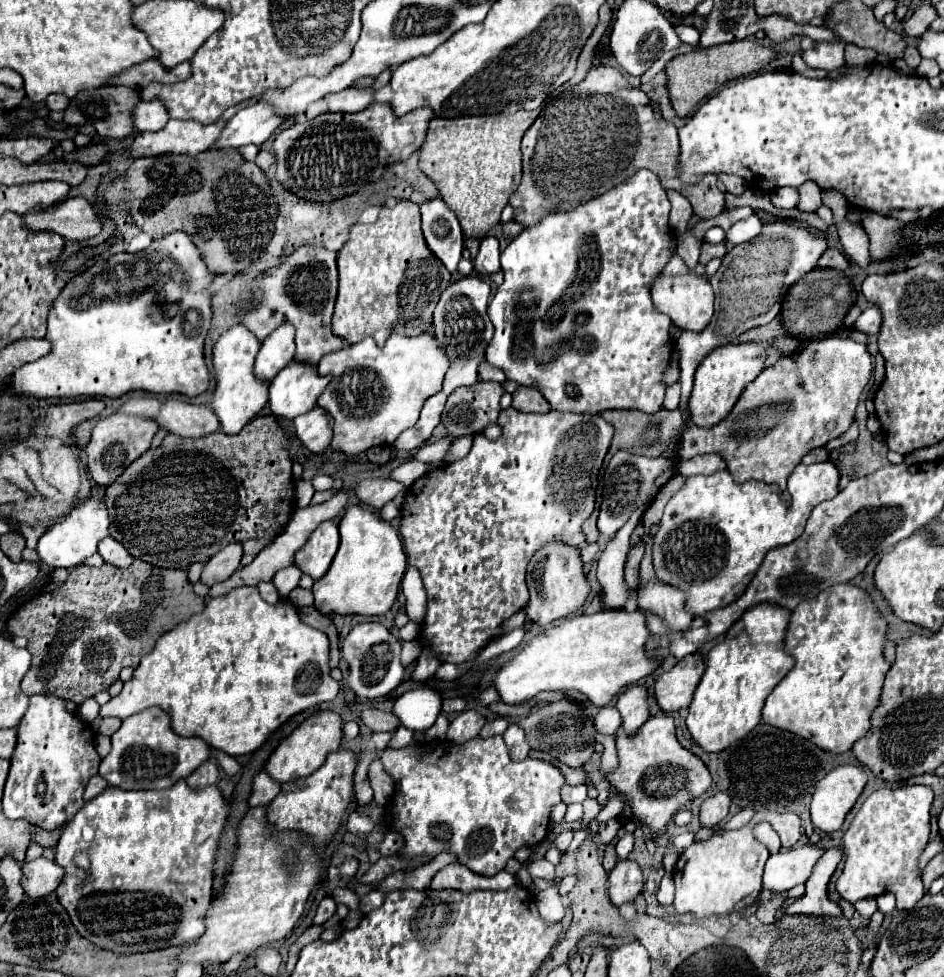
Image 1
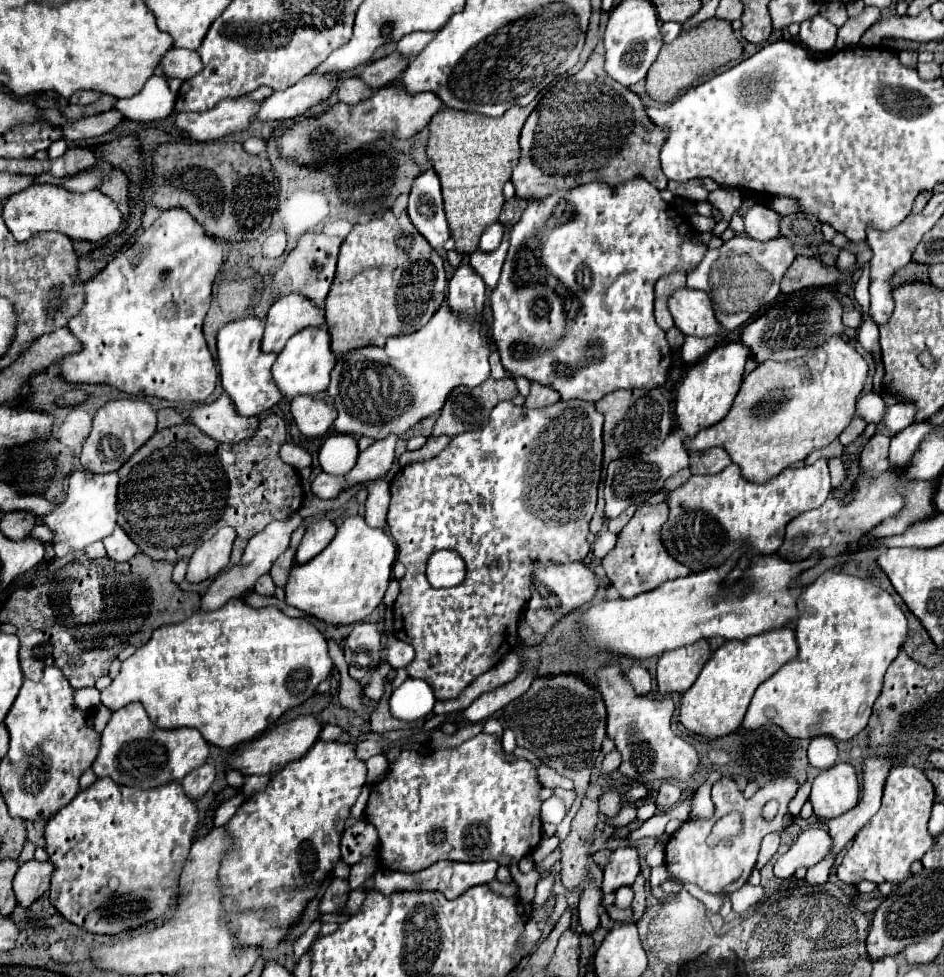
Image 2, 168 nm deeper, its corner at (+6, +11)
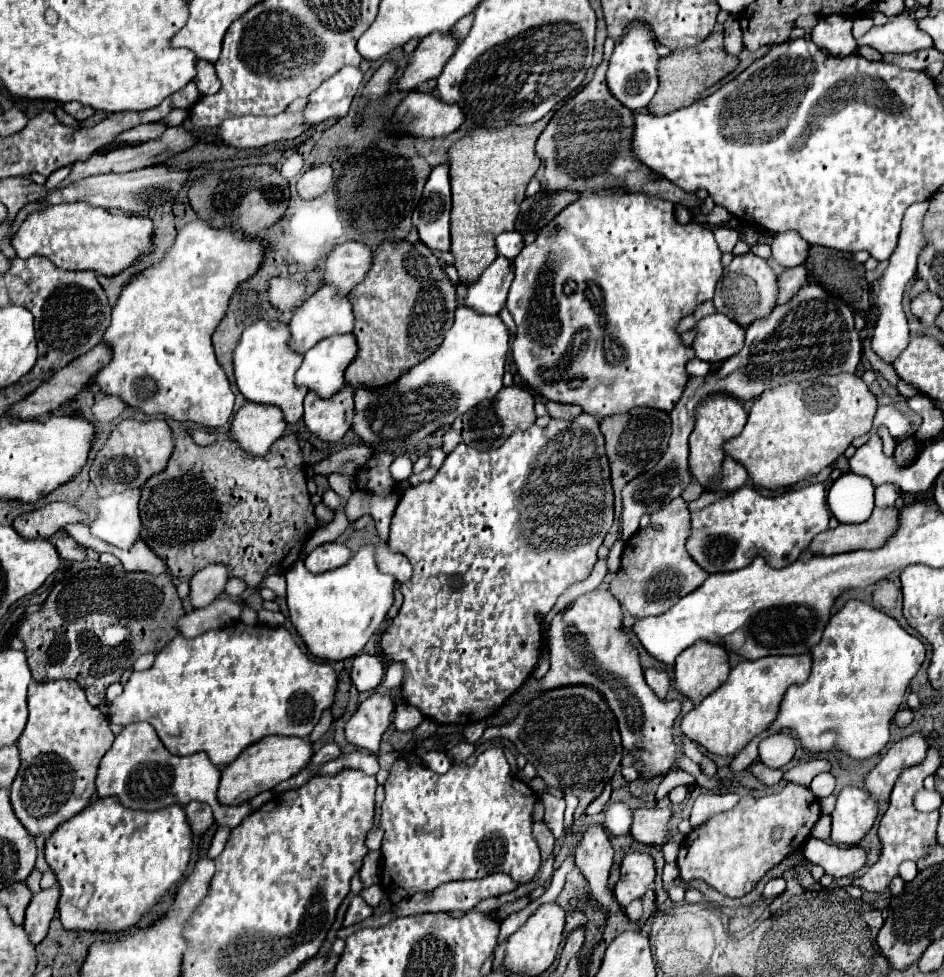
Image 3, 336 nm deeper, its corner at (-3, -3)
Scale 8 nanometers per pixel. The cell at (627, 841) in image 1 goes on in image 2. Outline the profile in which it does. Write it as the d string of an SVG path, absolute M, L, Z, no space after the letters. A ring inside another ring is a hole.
M658 812L656 816L652 816L648 822L644 822L638 830L630 832L630 840L640 840L640 838L646 838L646 836L652 836L652 838L660 838L664 836L664 828L668 824L668 816L666 812Z

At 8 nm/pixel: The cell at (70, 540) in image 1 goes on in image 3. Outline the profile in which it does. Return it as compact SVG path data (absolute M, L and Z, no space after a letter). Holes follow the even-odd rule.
M129 488L111 498L95 496L89 500L87 512L91 536L123 550L131 548L131 544L139 538L139 490Z

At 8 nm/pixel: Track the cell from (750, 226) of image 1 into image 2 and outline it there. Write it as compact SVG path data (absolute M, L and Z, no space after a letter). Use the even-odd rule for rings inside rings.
M756 204L746 212L744 224L746 224L746 234L752 236L754 240L766 242L770 238L780 236L780 216L762 204Z

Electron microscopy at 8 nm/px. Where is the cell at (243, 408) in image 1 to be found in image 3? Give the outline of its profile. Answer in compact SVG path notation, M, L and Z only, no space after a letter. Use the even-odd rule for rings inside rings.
M267 320L255 322L241 334L233 350L233 368L239 392L247 402L273 404L281 408L285 422L295 424L303 416L303 398L307 394L305 388L295 388L293 378L301 360L301 354L293 354L291 348L287 348L287 324Z

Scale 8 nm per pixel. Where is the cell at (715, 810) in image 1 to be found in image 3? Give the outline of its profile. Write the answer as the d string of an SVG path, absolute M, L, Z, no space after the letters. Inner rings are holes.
M789 782L781 792L759 800L747 794L735 808L715 814L685 836L681 844L683 852L679 852L677 858L681 878L685 882L705 880L723 896L743 898L757 886L765 872L805 844L805 838L811 834L811 826L817 818L819 800L805 786ZM773 826L783 828L781 840L771 840Z

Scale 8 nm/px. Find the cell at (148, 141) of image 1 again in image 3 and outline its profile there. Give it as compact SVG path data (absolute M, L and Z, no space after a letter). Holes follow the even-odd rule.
M281 112L275 116L239 116L227 118L217 126L219 138L235 148L261 148L271 142L297 138L307 126L301 114Z

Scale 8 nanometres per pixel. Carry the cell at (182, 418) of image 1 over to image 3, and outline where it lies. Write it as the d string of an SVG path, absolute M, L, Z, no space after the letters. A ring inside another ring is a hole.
M245 404L241 406L231 422L229 436L251 456L265 456L275 440L283 436L285 420L279 408Z

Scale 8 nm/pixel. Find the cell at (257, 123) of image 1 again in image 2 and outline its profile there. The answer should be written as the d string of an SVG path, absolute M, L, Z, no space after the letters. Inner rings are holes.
M308 74L294 86L274 92L266 98L256 114L258 120L290 120L306 114L310 108L326 102L338 82L340 74Z

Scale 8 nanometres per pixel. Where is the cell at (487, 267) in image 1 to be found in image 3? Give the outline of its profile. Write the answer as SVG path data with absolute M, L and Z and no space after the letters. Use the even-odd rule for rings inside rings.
M515 230L513 232L503 232L495 240L495 248L497 248L499 256L507 256L509 260L513 260L523 248L523 236Z

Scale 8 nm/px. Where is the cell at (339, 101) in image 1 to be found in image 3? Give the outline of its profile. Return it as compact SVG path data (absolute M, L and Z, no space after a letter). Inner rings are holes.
M451 34L427 36L427 40L421 40L401 78L397 78L397 88L409 92L415 90L419 84L439 76L443 64L451 58L451 52L455 52L455 48L457 40Z

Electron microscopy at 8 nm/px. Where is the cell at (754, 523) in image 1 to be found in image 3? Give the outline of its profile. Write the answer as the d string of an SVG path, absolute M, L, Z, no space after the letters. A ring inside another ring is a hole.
M823 482L771 498L759 494L751 486L741 486L721 500L691 512L687 552L707 574L739 570L759 554L769 566L783 568L795 562L819 532L829 528L829 520L831 510Z

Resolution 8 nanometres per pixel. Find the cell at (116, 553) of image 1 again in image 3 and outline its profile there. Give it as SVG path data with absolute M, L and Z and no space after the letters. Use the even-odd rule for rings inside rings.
M137 540L137 542L133 544L133 548L129 548L129 550L113 548L111 554L121 560L121 564L123 564L125 570L147 572L147 574L153 574L153 576L159 576L159 574L167 572L167 566L163 564L163 560L159 560L159 558L147 548L147 544L143 544L141 540Z

